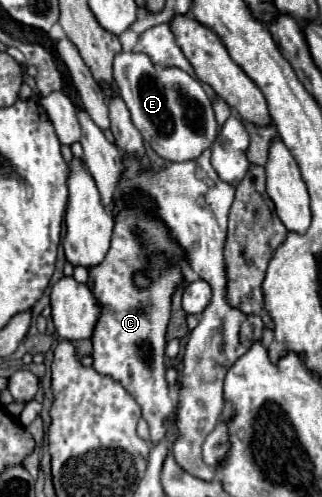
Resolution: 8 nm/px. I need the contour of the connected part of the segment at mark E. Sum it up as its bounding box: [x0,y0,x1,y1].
[113,53,219,163]

